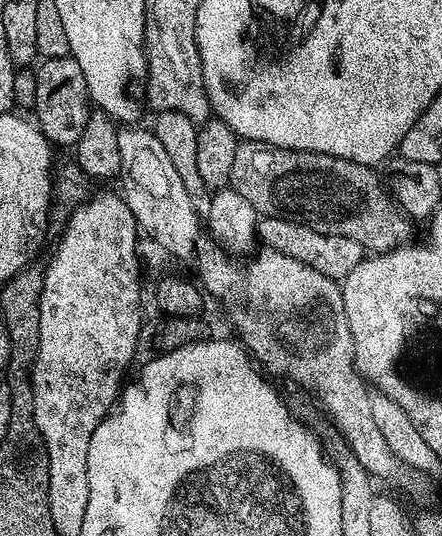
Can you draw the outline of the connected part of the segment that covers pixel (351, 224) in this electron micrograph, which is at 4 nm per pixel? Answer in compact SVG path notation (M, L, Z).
M240 140L237 155L233 158L230 188L237 190L255 208L256 214L269 217L289 217L293 221L313 227L313 231L325 235L341 235L345 239L357 239L364 250L376 254L396 248L395 213L397 205L387 198L376 170L369 165L353 163L337 155L310 153L307 149L279 149L266 141Z

